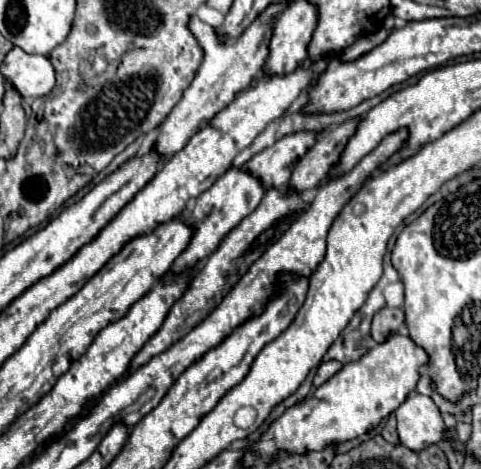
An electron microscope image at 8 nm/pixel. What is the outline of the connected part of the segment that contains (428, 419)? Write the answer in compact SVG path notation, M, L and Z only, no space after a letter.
M411 393L395 411L401 443L411 451L423 451L445 435L445 423L431 397Z

